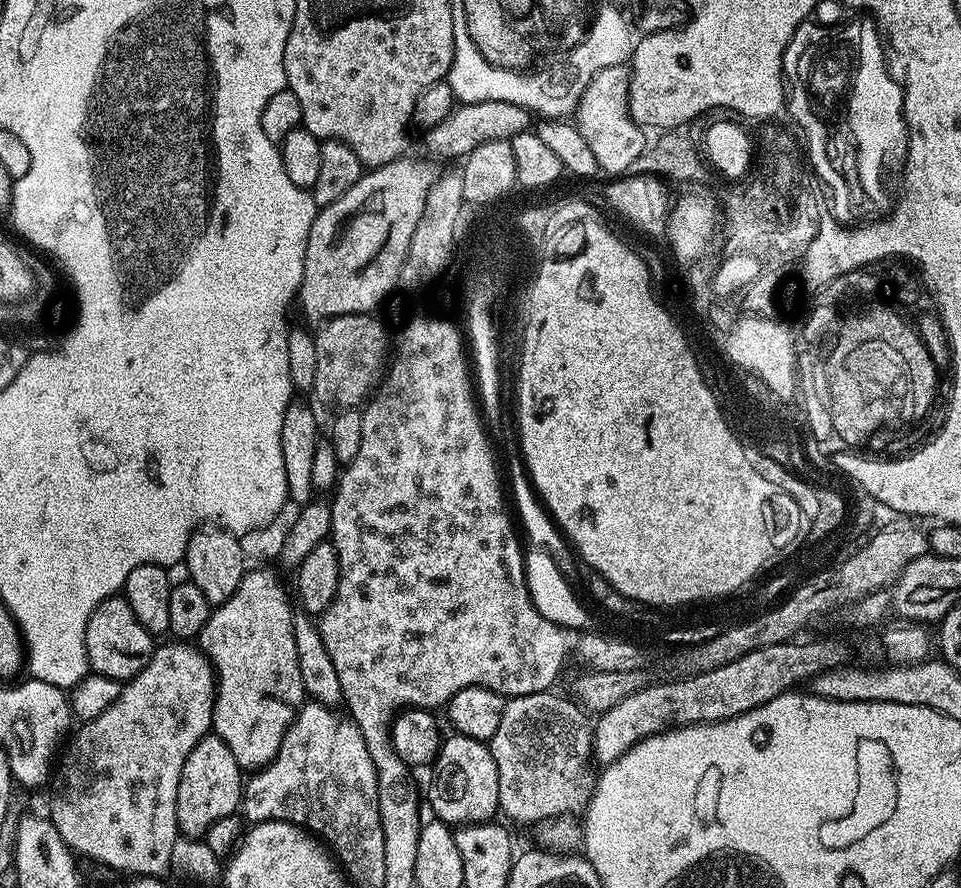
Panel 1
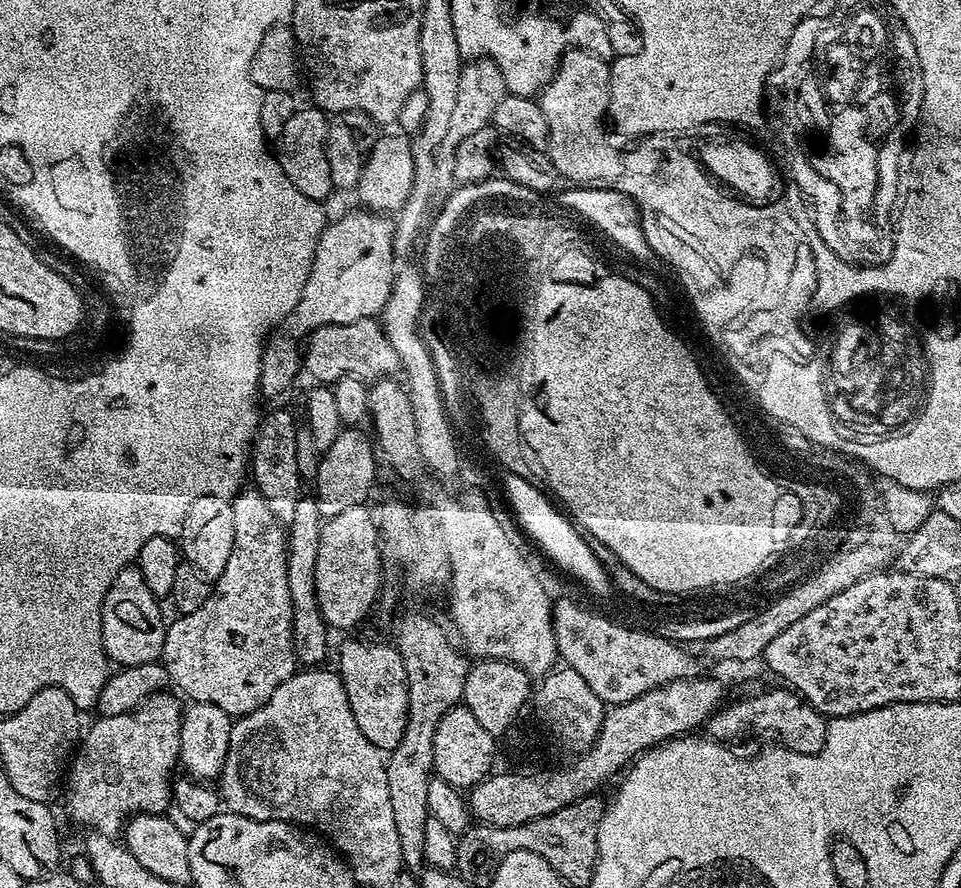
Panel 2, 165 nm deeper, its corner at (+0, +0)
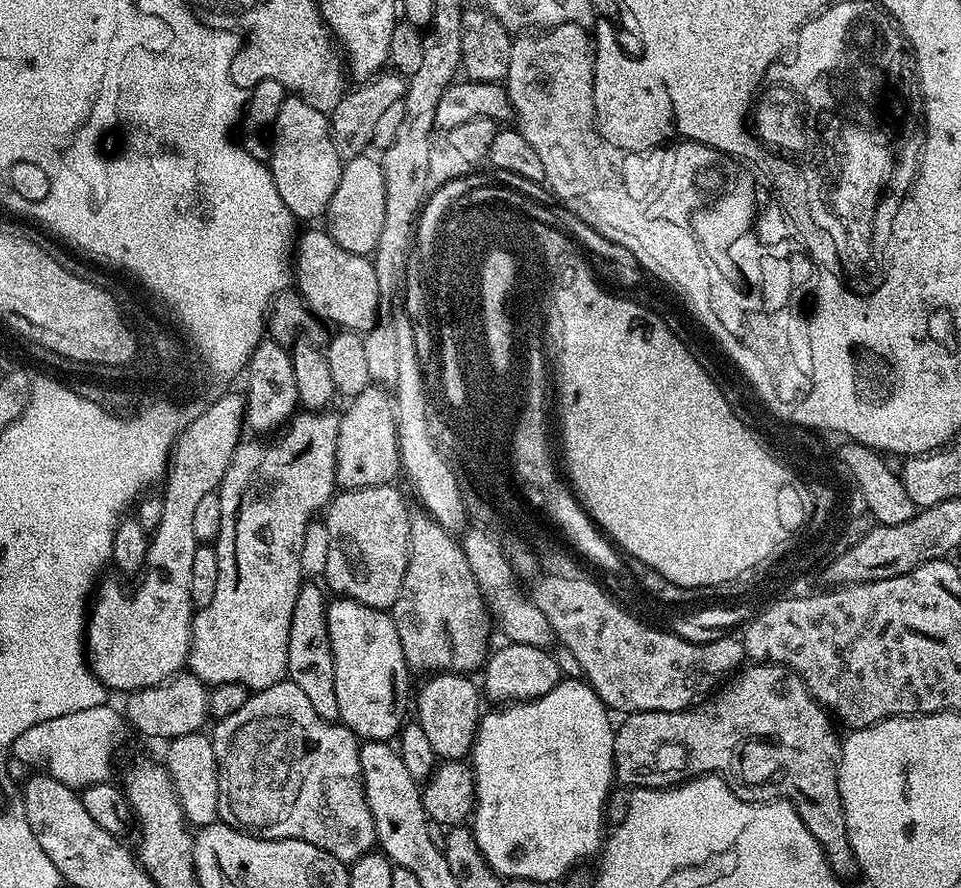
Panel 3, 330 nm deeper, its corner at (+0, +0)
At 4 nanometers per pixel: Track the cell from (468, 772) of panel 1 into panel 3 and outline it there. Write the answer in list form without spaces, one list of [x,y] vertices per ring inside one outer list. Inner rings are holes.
[[[438,672],[427,677],[428,680],[420,688],[420,693],[414,696],[414,712],[416,708],[415,719],[422,726],[426,733],[426,739],[429,740],[430,746],[434,746],[434,754],[441,761],[445,760],[464,760],[472,751],[472,744],[476,741],[476,727],[480,725],[482,707],[482,692],[472,681],[473,677],[468,674],[458,672]]]

